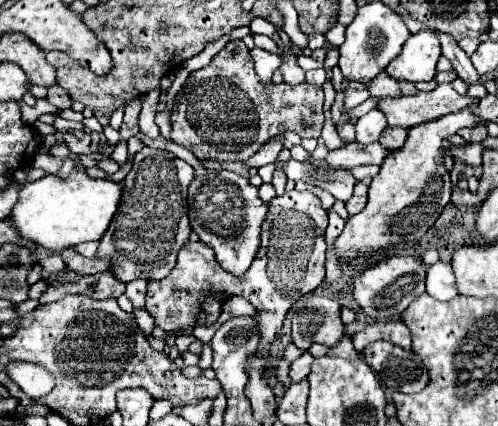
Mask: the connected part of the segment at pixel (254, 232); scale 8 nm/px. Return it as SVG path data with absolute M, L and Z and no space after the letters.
M206 170L204 176L196 176L188 186L188 218L192 230L204 244L214 248L220 266L236 276L242 276L258 248L260 248L260 224L268 206L260 200L258 188L248 182L246 176L228 170Z

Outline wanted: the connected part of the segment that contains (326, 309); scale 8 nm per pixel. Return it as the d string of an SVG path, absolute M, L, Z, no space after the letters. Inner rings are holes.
M308 296L300 302L298 310L294 310L292 316L292 342L306 352L310 348L310 344L318 342L324 346L336 346L344 336L344 324L340 320L340 306L336 300L326 298L326 296Z

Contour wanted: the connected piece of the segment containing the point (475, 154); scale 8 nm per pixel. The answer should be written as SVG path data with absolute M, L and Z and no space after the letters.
M464 144L464 146L448 146L452 160L460 160L466 166L480 166L482 164L482 144Z

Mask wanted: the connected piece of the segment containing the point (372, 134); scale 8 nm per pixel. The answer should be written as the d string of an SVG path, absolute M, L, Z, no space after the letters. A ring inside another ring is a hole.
M374 108L368 114L364 114L358 122L356 122L356 140L360 144L370 144L376 142L380 138L380 134L384 132L384 128L388 126L386 116L382 114L382 110Z

